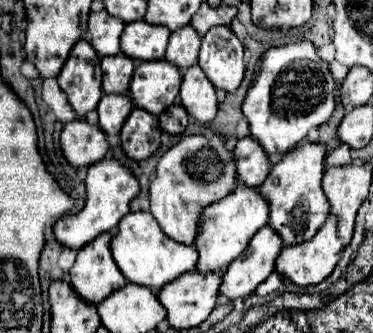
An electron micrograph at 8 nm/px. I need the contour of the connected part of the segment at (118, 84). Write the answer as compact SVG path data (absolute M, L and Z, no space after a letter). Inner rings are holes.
M116 54L116 56L106 56L100 60L102 68L102 90L104 94L126 94L128 84L134 72L134 60Z

